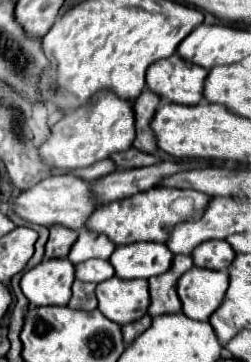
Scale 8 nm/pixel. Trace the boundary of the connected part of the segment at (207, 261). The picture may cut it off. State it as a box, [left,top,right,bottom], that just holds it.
[191,240,235,270]

